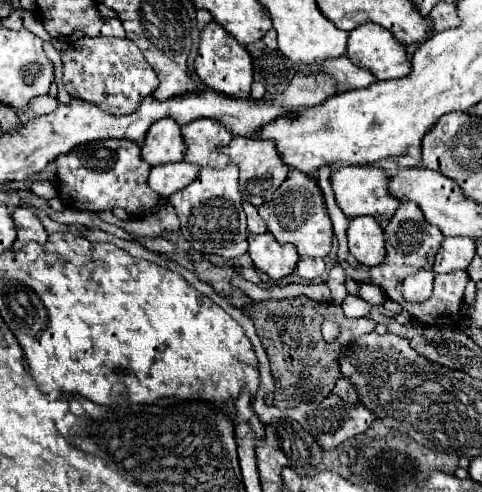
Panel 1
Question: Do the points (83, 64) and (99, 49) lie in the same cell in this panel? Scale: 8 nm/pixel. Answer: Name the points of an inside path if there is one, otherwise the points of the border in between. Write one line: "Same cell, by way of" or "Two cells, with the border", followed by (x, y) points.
Same cell, by way of (95, 62)

